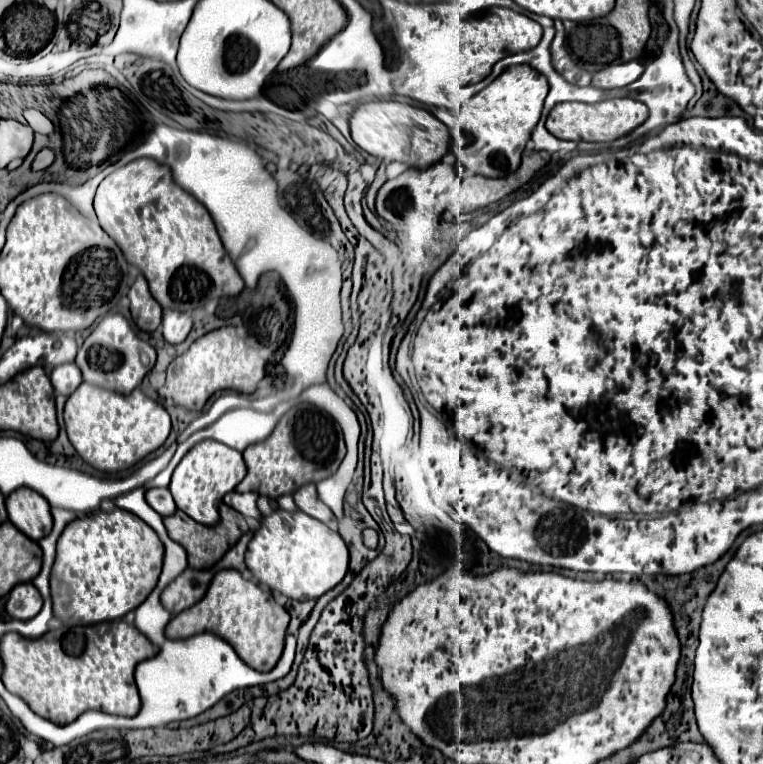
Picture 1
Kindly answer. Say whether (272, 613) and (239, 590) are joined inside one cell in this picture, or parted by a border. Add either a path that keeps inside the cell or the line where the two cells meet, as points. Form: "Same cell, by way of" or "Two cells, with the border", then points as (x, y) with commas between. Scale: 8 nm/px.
Same cell, by way of (248, 612)

